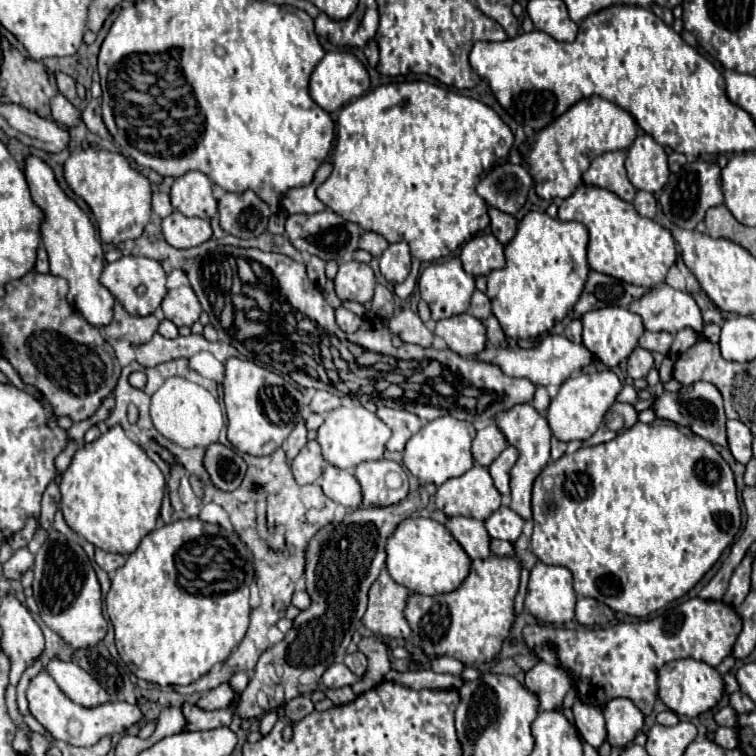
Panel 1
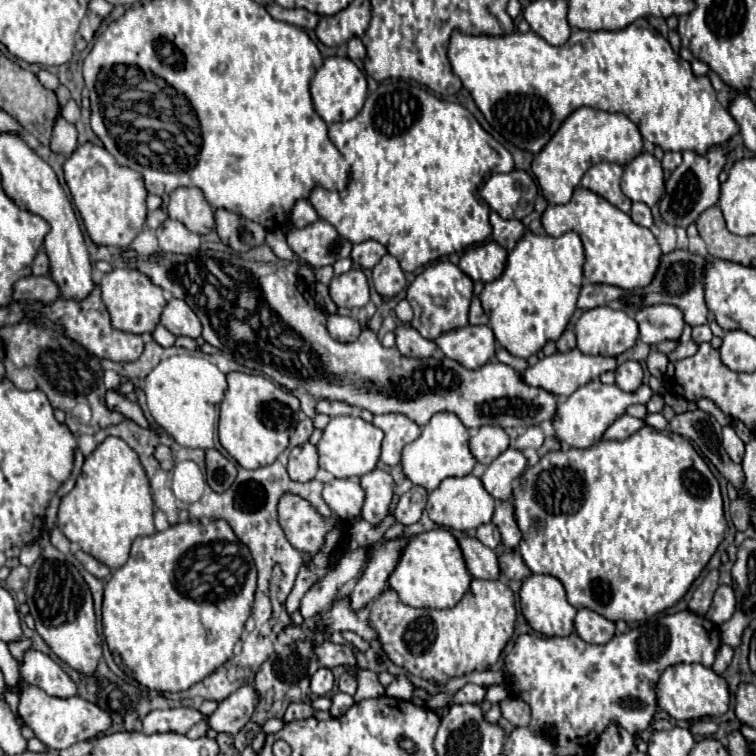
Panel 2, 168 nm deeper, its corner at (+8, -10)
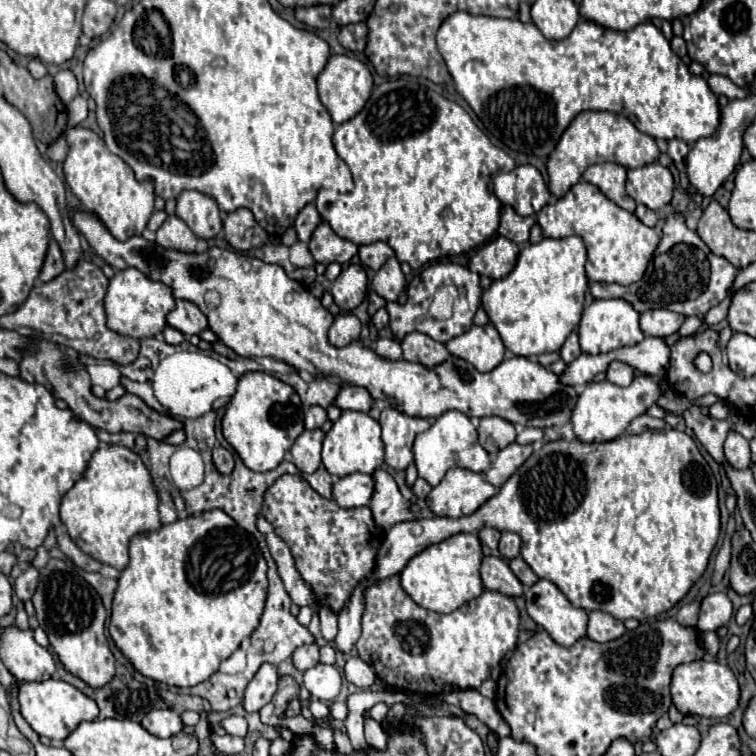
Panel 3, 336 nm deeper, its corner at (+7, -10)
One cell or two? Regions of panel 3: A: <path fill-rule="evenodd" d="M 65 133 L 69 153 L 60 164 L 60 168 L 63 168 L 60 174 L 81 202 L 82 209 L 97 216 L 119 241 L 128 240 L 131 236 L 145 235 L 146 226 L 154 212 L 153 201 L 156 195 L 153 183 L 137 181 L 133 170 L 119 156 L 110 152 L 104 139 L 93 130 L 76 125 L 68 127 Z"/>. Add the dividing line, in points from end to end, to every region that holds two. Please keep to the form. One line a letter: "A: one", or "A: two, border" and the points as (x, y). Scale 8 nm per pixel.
A: one

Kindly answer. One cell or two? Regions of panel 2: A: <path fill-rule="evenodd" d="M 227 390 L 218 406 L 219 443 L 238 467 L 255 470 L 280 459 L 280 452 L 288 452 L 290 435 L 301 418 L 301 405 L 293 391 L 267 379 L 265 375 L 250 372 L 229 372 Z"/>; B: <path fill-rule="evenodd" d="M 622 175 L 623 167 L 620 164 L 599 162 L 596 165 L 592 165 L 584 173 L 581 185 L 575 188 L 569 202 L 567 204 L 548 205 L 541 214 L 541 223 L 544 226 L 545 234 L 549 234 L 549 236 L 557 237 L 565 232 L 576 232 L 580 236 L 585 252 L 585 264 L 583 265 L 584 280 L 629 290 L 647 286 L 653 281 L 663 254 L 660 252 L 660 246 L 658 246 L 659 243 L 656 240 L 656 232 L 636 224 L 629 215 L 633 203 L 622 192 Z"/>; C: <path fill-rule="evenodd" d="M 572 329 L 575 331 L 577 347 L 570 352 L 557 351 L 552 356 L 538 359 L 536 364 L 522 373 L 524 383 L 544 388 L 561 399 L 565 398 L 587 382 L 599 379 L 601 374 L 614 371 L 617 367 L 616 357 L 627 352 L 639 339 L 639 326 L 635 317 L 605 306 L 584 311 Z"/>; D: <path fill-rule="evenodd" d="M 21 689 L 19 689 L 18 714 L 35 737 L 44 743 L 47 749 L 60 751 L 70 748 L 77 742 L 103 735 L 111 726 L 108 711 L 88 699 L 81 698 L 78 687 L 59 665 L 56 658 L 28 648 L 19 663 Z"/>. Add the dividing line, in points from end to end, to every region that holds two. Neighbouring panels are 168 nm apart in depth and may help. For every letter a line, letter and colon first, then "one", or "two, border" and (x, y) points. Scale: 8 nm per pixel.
A: one
B: two, border (580, 186), (594, 191), (628, 213)
C: two, border (577, 346), (584, 353), (615, 357)
D: two, border (22, 684), (36, 685), (48, 694), (58, 697), (78, 695)

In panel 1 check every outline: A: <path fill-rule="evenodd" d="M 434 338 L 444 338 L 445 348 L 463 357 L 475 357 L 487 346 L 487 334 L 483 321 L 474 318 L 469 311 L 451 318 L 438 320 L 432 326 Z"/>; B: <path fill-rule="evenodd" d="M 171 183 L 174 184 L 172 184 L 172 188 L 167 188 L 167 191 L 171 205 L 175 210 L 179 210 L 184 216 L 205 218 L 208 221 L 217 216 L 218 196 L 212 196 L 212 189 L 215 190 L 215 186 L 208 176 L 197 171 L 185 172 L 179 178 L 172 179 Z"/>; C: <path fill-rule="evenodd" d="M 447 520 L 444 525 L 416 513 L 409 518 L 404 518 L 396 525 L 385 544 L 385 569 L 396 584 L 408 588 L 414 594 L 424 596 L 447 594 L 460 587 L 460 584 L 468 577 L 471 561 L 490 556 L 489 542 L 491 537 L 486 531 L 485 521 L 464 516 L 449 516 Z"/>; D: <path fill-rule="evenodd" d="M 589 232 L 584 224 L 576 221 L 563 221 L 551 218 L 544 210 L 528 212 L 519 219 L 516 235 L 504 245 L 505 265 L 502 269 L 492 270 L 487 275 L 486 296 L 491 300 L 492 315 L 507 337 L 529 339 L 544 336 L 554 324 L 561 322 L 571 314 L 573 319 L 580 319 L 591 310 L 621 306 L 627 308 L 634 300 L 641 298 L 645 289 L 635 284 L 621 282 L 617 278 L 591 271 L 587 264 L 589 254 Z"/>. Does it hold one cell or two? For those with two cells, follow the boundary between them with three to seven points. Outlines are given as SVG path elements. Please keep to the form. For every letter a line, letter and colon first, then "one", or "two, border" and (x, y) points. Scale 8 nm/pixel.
A: one
B: one
C: two, border (445, 524), (451, 536), (471, 560)
D: two, border (590, 270), (581, 292), (570, 313)

